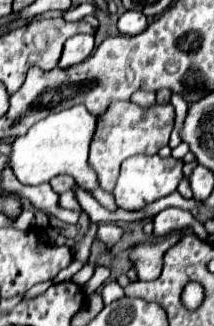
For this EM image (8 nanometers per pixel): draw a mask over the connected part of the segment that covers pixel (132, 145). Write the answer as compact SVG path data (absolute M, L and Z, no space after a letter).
M117 101L107 107L105 113L97 117L97 131L91 143L91 165L97 171L99 185L105 191L111 191L115 187L119 167L121 163L137 153L153 155L169 143L169 135L173 131L175 123L175 109L171 103L155 103L147 109L131 103L131 101Z

